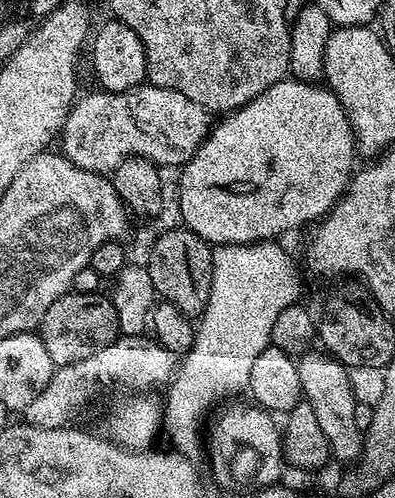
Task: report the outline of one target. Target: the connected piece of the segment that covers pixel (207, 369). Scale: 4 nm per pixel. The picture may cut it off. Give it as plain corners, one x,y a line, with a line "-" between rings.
275,240
258,241
254,244
221,245
213,250
209,303
198,318
194,343
179,362
178,372
170,385
172,394
168,401
166,397
162,405
162,429
165,434
168,432
172,440
171,448
193,463
199,462
199,457
200,460
202,457
202,426
209,416
208,409
217,408
216,400
219,397
232,399
235,393
243,394
247,390
250,367
254,367
258,355
262,355
262,351
266,351
272,344
275,321
286,307
299,300
298,273
289,255
278,244

